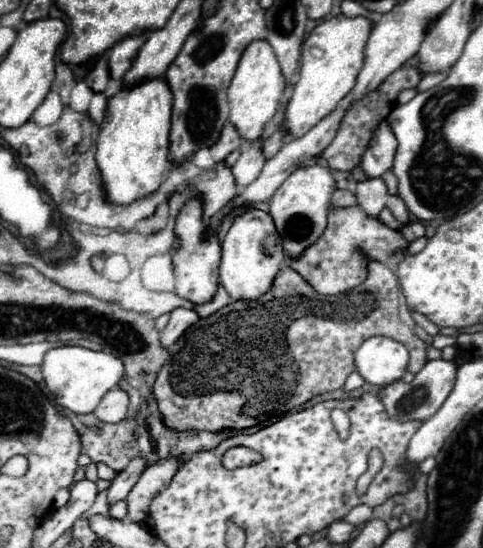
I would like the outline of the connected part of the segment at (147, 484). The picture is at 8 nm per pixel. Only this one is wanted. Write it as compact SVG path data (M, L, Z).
M157 461L155 465L147 467L139 481L133 485L133 489L127 495L127 507L129 507L129 519L143 521L149 515L149 503L159 491L163 491L173 475L177 473L181 461Z

